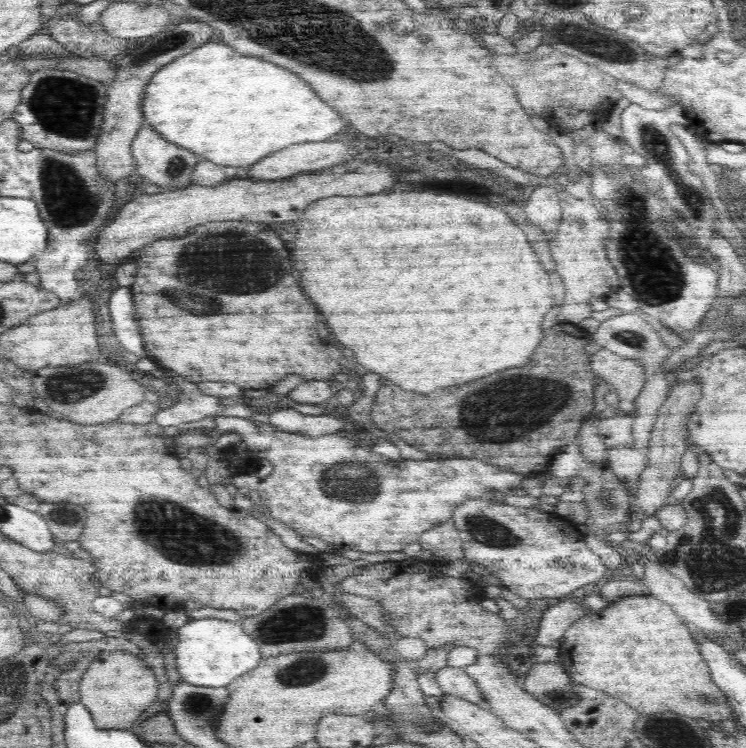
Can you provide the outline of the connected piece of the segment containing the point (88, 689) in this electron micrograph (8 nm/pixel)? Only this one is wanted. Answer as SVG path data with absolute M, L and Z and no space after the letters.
M104 652L93 660L79 684L79 702L90 711L94 725L103 729L128 729L144 717L146 708L158 699L158 680L144 659L128 652Z

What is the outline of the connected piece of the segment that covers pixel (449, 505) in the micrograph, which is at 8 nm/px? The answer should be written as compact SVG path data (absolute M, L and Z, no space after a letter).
M217 416L215 424L222 432L237 432L242 437L244 444L250 451L255 453L259 458L266 458L273 464L273 471L266 478L261 479L258 484L257 491L259 492L259 500L256 503L255 514L259 517L268 519L278 519L282 523L288 525L302 537L316 537L324 540L336 550L356 550L357 552L378 553L378 552L399 552L405 549L409 544L419 541L422 532L430 530L430 528L437 527L440 524L448 522L452 518L454 510L458 504L462 504L465 499L475 499L480 497L484 492L490 493L491 490L498 490L504 494L512 494L512 488L522 488L524 481L528 480L528 476L522 476L521 473L512 472L510 470L502 469L491 464L482 464L480 460L468 460L468 458L436 458L425 460L390 460L388 458L368 450L366 446L358 446L358 444L346 444L344 448L340 444L334 444L334 434L324 434L318 437L306 436L303 434L290 434L290 432L280 432L280 430L272 430L272 426L256 426L250 420L245 418L231 417L231 416Z

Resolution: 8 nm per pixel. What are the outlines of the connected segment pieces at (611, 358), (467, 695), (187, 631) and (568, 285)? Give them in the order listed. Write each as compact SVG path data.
M602 348L591 356L588 367L612 388L618 390L618 411L633 414L636 409L634 400L638 398L646 380L644 367L636 359L624 358Z
M446 666L440 668L436 673L435 680L445 694L477 704L484 710L489 709L486 699L482 697L480 687L476 685L476 681L466 673L464 668Z
M209 617L198 620L192 619L180 627L176 631L176 635L179 638L175 646L175 662L176 667L178 667L178 674L180 674L182 681L196 686L225 687L239 676L253 671L263 659L256 639L250 637L242 629L240 621L230 622Z
M561 189L559 192L561 218L558 230L554 230L548 245L552 248L552 258L558 266L558 274L564 280L566 300L576 304L564 304L556 322L577 325L592 316L590 300L602 299L612 290L617 289L619 280L615 268L610 264L605 254L605 239L609 231L609 222L601 217L602 210L590 199L576 199Z

